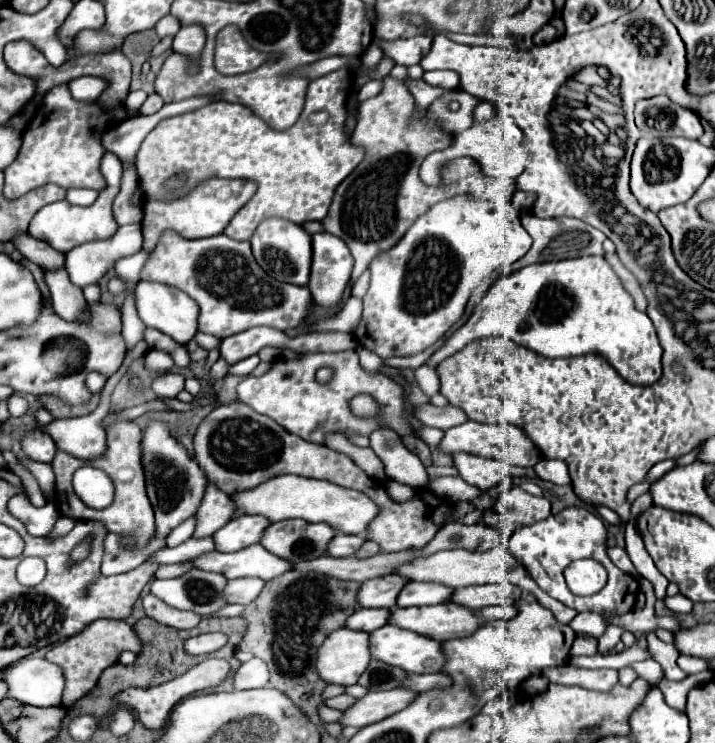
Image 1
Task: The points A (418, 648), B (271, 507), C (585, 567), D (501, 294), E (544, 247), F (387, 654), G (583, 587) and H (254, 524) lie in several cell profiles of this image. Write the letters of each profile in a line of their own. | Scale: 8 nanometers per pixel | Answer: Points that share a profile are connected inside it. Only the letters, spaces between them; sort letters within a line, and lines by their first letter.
A F
B
C G
D
E
H

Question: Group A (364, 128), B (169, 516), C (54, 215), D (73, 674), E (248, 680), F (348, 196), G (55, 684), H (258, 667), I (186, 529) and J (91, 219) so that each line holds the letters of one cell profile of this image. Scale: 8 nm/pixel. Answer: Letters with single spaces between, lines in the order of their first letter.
A F
B
C J
D
E H
G
I

